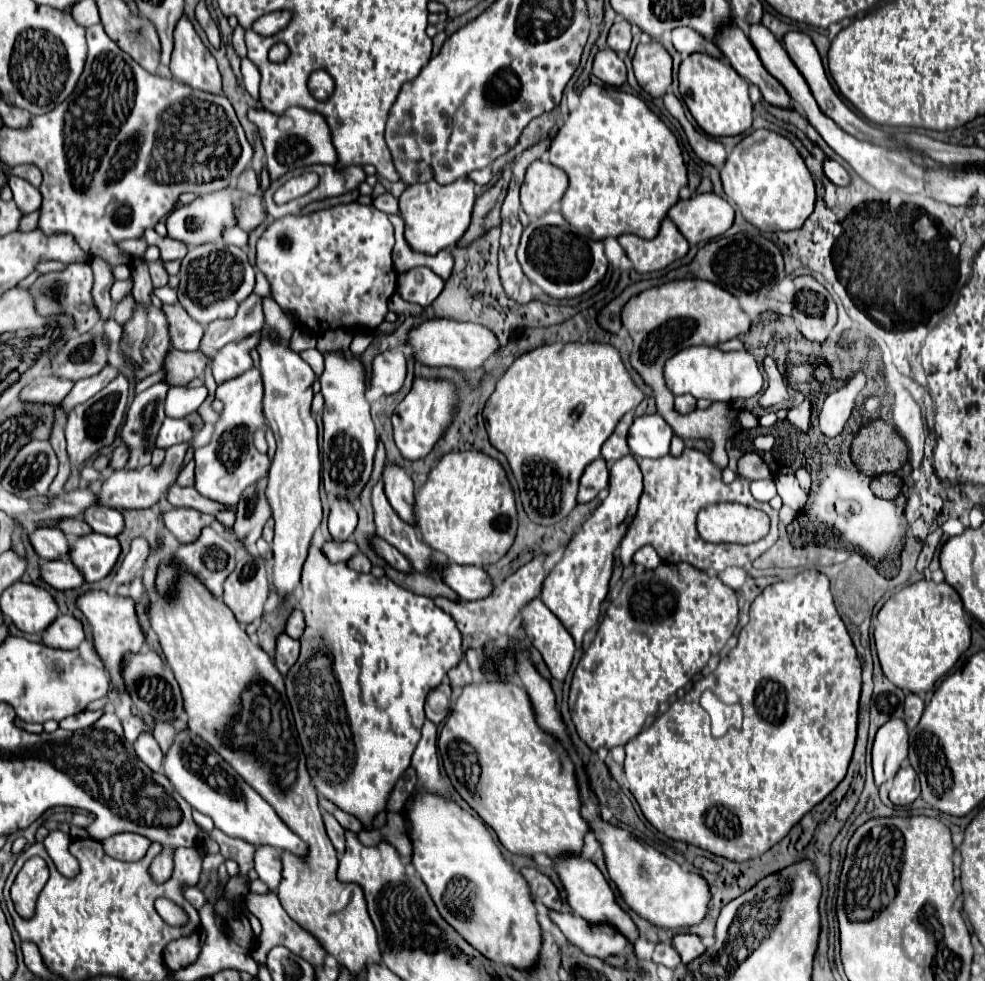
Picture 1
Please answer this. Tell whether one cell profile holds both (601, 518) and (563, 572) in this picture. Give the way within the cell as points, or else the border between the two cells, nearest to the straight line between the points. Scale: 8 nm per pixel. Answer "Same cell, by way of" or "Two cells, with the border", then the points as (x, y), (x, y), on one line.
Same cell, by way of (588, 529), (577, 548), (566, 567)

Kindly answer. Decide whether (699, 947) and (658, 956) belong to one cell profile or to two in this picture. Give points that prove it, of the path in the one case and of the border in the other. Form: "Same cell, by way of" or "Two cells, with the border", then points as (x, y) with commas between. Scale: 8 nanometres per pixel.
Two cells, with the border (672, 945), (675, 947), (675, 950), (681, 955), (682, 963)

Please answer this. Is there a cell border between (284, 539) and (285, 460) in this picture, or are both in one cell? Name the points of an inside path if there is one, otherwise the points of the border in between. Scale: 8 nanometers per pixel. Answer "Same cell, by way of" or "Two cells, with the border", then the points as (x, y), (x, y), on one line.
Same cell, by way of (293, 498)

